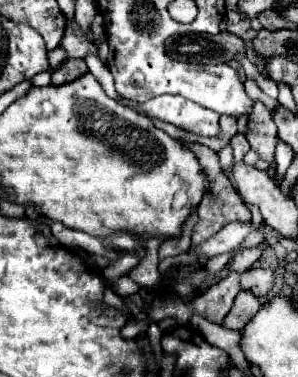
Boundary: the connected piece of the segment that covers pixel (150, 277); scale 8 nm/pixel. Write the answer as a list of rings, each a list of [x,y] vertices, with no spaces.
[[[150,238],[146,240],[144,246],[144,258],[140,260],[140,264],[136,268],[132,268],[128,274],[130,278],[144,286],[144,288],[156,288],[158,286],[158,248],[160,248],[160,240],[158,238]]]

